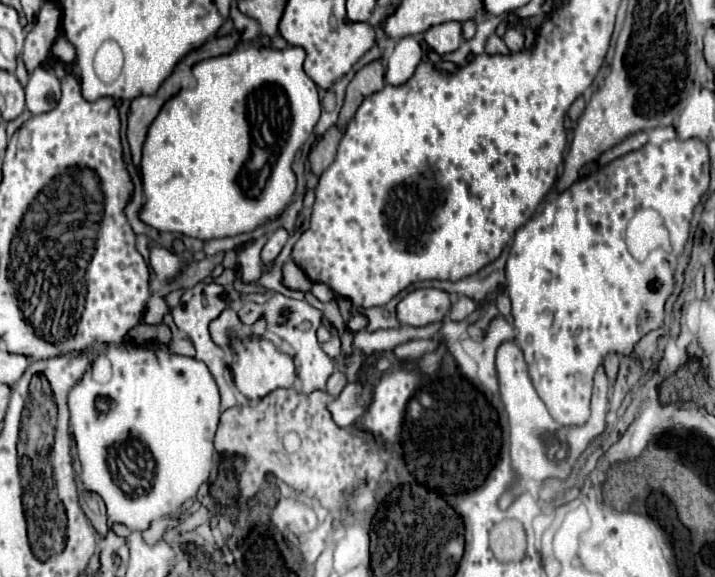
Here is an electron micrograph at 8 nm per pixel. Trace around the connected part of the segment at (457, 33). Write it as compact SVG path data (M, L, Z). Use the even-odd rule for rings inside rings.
M443 22L439 26L431 26L425 32L425 42L439 54L453 52L463 40L461 22Z

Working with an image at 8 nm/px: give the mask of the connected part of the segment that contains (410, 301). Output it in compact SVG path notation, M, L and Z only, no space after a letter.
M419 288L399 302L397 316L403 326L423 328L435 322L445 322L451 306L453 300L447 292L437 288Z

